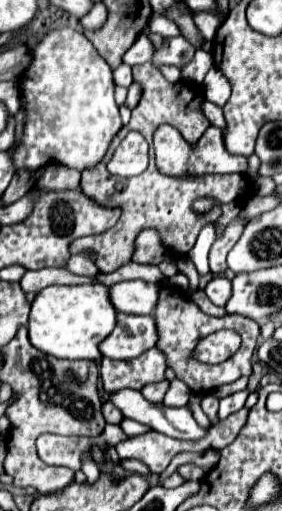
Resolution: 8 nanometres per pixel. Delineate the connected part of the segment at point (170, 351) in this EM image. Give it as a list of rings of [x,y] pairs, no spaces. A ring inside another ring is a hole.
[[[161,286],[159,304],[155,308],[155,322],[157,322],[157,332],[159,332],[159,342],[157,342],[159,350],[165,354],[167,364],[169,364],[169,368],[173,368],[175,376],[179,380],[183,380],[191,388],[193,394],[207,394],[223,384],[235,382],[241,376],[251,376],[251,372],[253,372],[251,356],[253,356],[253,350],[257,346],[257,336],[259,336],[259,326],[255,320],[251,320],[247,316],[239,316],[239,314],[227,314],[223,318],[207,316],[181,290],[175,290],[171,286]],[[223,328],[231,328],[241,336],[239,352],[235,352],[235,356],[231,356],[231,360],[225,360],[223,364],[215,364],[215,366],[195,360],[193,352],[195,352],[199,340],[203,340],[205,336],[209,336],[217,330],[223,330]]]

